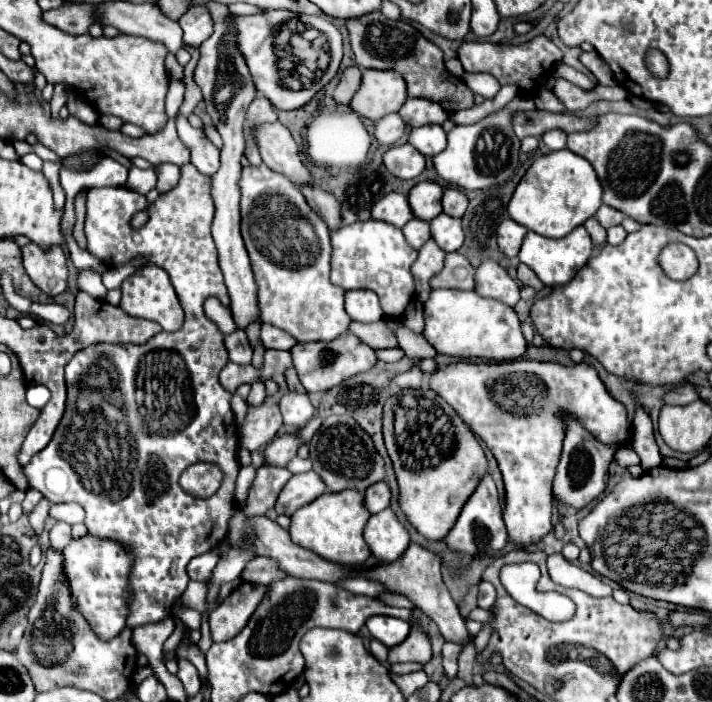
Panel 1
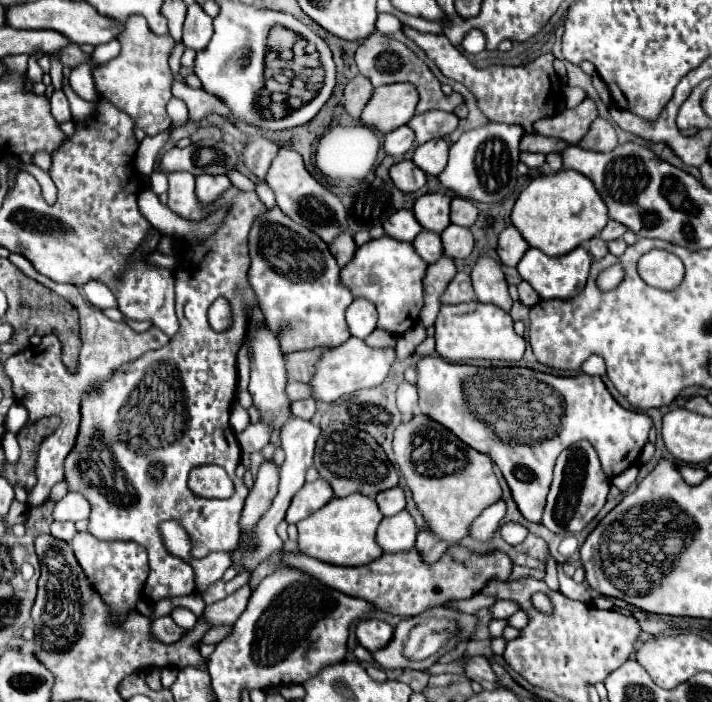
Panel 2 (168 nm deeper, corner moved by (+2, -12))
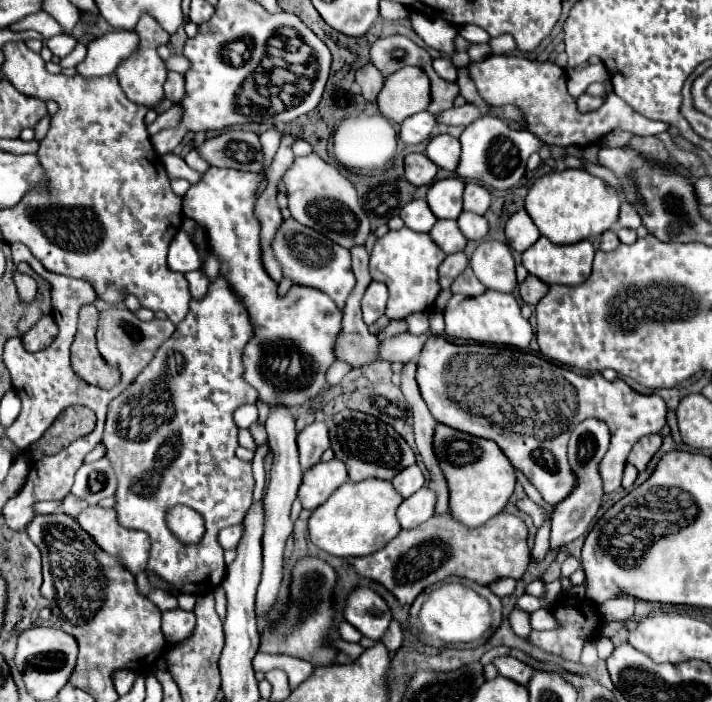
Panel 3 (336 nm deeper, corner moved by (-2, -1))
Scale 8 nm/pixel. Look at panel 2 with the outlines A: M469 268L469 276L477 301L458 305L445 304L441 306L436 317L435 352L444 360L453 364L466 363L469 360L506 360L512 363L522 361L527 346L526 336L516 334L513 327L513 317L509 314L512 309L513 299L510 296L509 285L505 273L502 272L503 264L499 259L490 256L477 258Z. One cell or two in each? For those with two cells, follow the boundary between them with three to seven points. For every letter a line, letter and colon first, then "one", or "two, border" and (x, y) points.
A: two, border (477, 301), (494, 303), (508, 312)

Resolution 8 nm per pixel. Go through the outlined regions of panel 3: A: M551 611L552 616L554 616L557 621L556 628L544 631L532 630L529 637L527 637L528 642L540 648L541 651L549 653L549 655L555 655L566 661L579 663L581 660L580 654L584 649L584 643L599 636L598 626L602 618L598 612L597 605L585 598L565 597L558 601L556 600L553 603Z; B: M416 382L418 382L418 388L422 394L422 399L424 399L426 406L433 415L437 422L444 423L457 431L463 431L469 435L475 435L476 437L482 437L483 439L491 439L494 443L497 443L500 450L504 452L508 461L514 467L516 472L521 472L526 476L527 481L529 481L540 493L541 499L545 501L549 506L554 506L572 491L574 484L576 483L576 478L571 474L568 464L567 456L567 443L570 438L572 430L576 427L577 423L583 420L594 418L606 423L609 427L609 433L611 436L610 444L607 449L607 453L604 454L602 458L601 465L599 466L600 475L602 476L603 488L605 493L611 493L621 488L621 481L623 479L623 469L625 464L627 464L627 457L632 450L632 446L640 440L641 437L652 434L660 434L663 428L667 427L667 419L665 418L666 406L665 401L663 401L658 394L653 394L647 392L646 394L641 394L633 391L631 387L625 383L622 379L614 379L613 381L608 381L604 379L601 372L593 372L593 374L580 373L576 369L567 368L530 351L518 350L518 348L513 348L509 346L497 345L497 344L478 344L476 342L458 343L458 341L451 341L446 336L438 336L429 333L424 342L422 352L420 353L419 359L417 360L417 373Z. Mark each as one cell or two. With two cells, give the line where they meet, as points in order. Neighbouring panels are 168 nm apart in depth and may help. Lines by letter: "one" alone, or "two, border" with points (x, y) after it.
A: one
B: one

